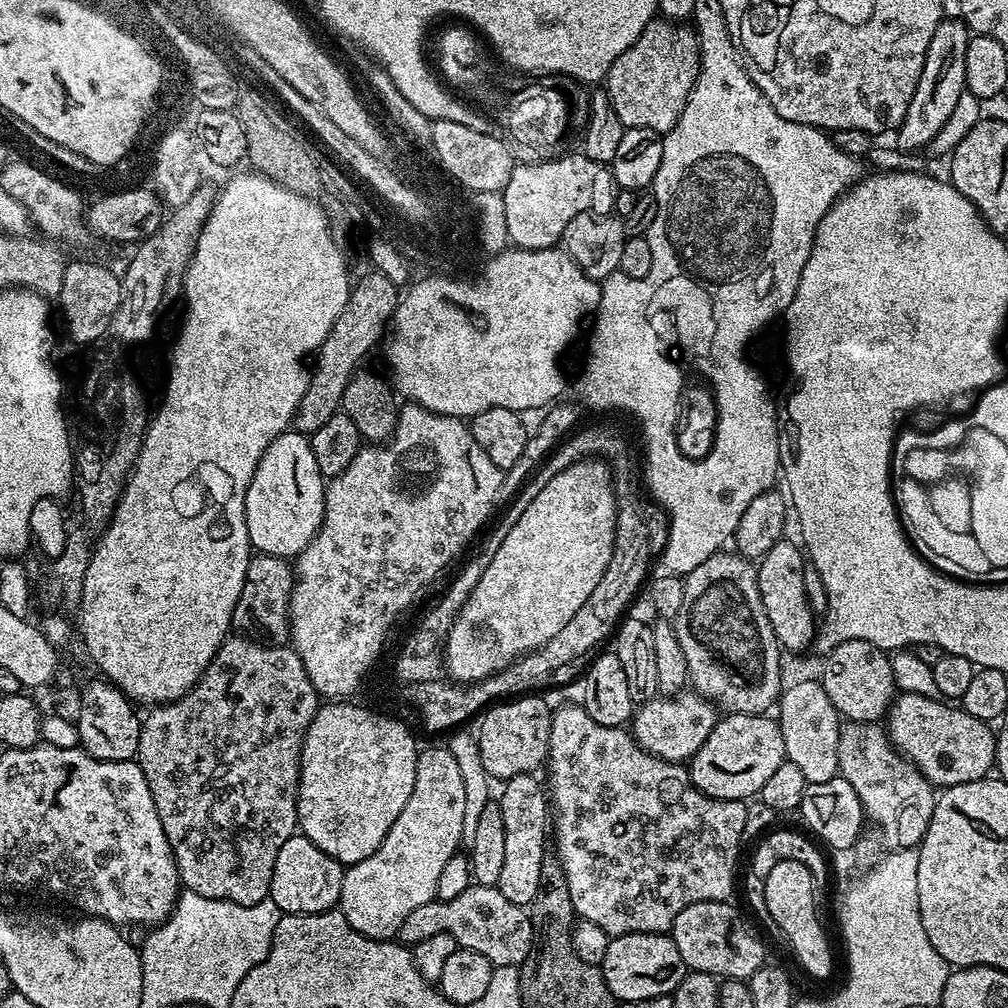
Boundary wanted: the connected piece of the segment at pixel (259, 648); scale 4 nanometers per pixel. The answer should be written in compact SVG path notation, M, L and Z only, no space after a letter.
M232 634L217 650L212 664L201 674L198 683L187 694L168 704L153 707L149 711L152 713L148 717L146 715L143 717L138 750L134 759L139 764L142 774L146 774L146 782L150 786L150 794L154 798L154 806L158 810L162 830L170 842L170 850L176 859L180 883L187 891L202 894L202 898L229 900L242 906L254 906L258 902L269 899L270 882L274 878L274 858L278 858L278 850L282 850L282 845L298 832L296 803L300 785L300 755L306 730L310 730L310 722L314 722L317 707L318 693L310 682L302 658L298 658L293 648L283 644L261 642L244 634Z

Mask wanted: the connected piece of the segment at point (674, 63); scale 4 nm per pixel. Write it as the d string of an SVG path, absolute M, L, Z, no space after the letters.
M653 18L646 26L646 30L642 30L640 37L626 51L618 54L618 58L614 58L606 77L606 85L608 84L606 100L612 105L618 122L622 122L625 129L641 128L663 134L670 131L678 122L700 69L698 38L691 27L684 27L688 26L663 18Z

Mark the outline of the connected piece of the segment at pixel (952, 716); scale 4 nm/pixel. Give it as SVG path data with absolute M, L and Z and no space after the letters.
M907 690L901 691L892 701L892 707L889 708L886 717L886 731L893 748L903 754L933 786L939 786L941 789L983 780L993 771L996 738L993 729L988 728L991 728L989 721L974 718L964 711L963 707L953 706L934 696L923 696Z

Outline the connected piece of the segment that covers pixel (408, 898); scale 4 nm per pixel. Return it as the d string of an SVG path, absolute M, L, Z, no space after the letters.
M423 749L416 758L414 790L410 790L410 798L406 798L402 814L394 818L382 846L370 858L345 867L338 910L358 934L392 940L411 912L436 899L438 877L461 847L465 801L461 768L450 749Z

